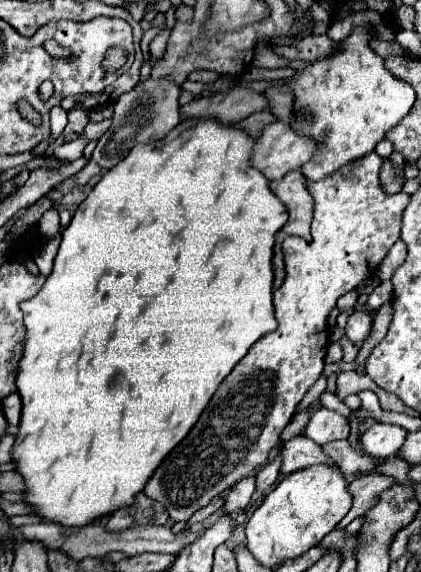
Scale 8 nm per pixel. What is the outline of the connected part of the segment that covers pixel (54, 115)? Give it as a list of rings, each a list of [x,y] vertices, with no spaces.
[[[55,106],[51,110],[51,135],[44,141],[44,145],[49,145],[57,136],[61,136],[65,126],[67,126],[67,112],[61,106]]]

